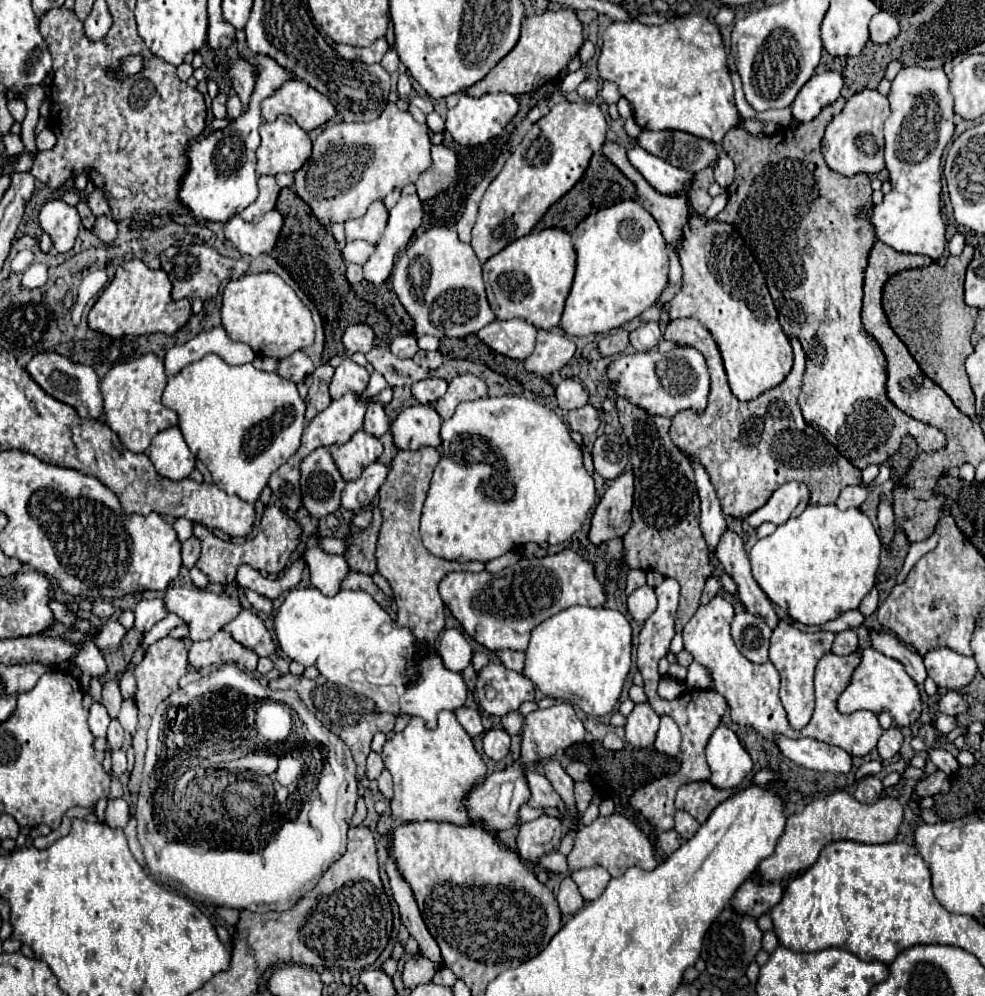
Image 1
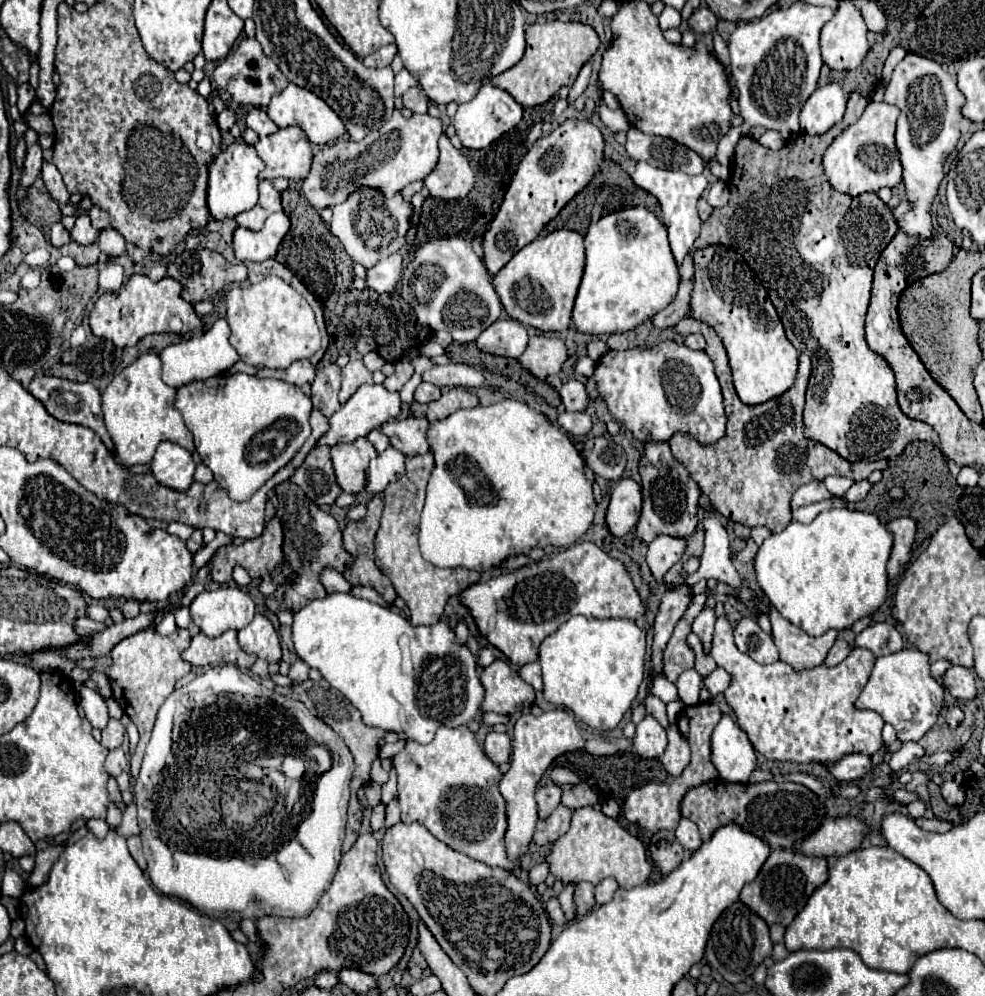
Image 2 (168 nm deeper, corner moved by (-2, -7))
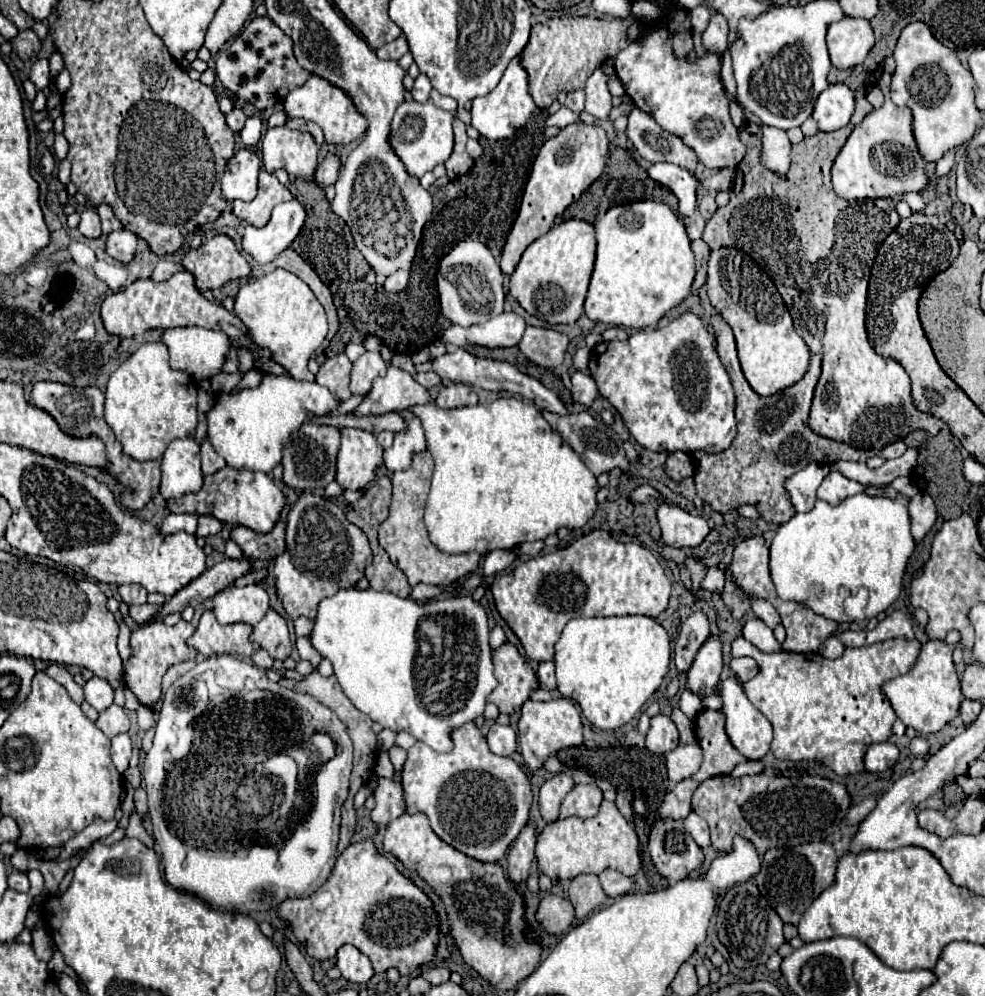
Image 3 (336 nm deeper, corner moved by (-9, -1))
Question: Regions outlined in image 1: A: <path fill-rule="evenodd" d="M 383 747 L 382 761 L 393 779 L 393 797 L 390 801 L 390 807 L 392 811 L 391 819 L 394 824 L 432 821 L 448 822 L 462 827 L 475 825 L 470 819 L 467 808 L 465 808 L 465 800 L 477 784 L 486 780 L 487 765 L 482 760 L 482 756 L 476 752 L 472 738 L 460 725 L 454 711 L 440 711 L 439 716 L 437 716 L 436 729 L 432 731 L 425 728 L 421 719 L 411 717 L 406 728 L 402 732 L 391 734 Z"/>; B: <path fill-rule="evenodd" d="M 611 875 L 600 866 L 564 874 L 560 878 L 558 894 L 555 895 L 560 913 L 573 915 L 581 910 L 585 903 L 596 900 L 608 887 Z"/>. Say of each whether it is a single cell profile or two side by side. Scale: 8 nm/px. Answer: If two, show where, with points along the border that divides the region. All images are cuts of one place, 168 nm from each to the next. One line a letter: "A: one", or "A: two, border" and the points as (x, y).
A: one
B: two, border (570, 874), (577, 888), (585, 902)

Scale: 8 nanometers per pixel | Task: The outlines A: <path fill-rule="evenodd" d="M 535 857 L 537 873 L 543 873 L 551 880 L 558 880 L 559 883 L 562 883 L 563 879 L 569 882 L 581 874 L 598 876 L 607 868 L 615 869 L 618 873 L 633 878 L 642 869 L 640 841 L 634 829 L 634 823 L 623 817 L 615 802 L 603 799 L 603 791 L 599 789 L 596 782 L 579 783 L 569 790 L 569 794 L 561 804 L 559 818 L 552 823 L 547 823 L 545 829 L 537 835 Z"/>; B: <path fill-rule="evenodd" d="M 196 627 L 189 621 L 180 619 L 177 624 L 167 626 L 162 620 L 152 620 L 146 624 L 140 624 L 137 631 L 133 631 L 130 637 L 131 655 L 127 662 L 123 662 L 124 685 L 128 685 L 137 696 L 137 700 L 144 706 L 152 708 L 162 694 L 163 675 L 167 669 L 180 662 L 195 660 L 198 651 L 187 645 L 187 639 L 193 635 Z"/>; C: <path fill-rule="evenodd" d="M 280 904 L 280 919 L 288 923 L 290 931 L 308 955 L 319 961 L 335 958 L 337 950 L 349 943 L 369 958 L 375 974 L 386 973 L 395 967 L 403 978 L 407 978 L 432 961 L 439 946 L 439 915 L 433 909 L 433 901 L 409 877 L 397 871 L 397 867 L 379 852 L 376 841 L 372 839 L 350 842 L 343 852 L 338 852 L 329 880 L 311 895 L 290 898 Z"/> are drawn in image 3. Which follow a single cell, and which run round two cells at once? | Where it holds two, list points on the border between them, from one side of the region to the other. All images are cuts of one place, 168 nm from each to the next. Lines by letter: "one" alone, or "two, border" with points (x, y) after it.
A: two, border (604, 800), (600, 803), (598, 810), (593, 816), (583, 818), (574, 815), (559, 818)
B: one
C: one

